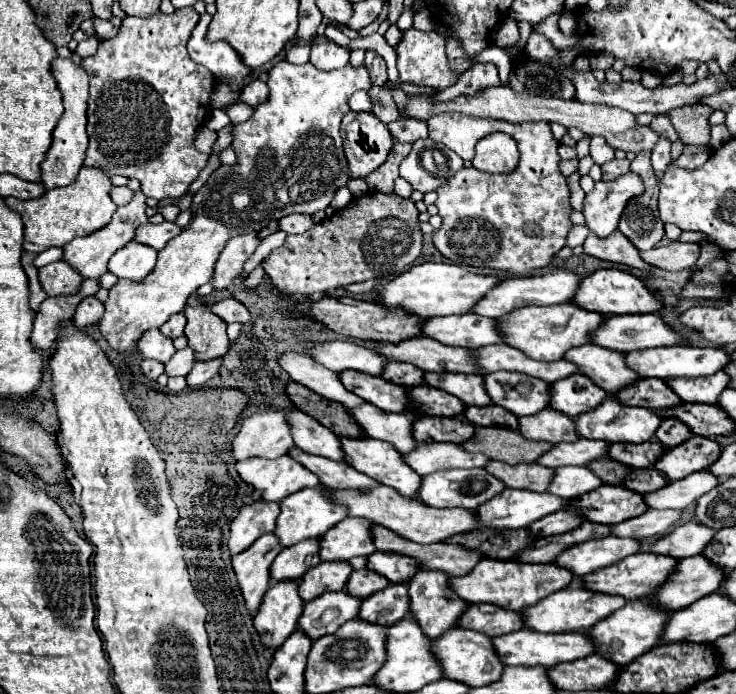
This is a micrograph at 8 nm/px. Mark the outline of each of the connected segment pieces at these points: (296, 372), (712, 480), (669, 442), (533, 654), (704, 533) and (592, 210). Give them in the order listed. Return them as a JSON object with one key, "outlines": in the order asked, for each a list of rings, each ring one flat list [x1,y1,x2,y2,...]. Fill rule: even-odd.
{"outlines":[[[284,351,278,359,278,365,290,375,292,381,302,383,304,387,312,389,314,393,318,393,330,401,342,403,346,409,354,409,364,403,358,395,344,389,344,385,340,383,336,373,322,367,308,355,302,355,296,351]],[[708,471,692,473,684,479,670,481,664,489,644,495,644,503,650,509,686,509,698,501,700,495,708,493,718,485,718,477]],[[662,419,660,427,656,431,656,439,668,449,684,443,690,435,692,435,690,429,684,423,680,423,678,419]],[[520,629,508,635,492,639,494,651,504,665,524,665,524,667,552,667,564,661,576,661,580,657,592,655,592,641,584,633,536,633,532,629]],[[690,521,686,525,676,527,674,531,666,533,664,537,660,537,650,547,650,553,668,555,668,557,674,557,674,559,700,555,702,549,710,543,714,533,716,531,710,529,710,527,704,527,704,525,696,523,696,521]],[[628,173,616,177,616,181,598,181,594,189,584,199,584,217,588,229,598,237,608,237,616,231,618,219,630,199,644,193,644,183,640,175]]]}

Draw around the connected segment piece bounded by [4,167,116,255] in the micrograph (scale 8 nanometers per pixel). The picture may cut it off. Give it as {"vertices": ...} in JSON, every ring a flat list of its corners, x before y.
{"vertices":[[82,167,76,181,68,187,56,187,46,191,38,199,20,201,20,199,4,199,10,209,20,213,24,223,24,251,28,253,42,253,50,247,64,247,74,237,86,237,102,227,106,227,116,211,114,201,110,199,112,183,110,179,100,171,92,167]]}

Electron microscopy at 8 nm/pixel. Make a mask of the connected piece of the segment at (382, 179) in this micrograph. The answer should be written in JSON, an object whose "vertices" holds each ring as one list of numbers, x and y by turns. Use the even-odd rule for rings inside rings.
{"vertices":[[394,143,392,147,392,153,388,153,388,159,376,169,372,171,366,181,368,181,368,187,372,191,382,191,382,193,392,193,392,185,394,185,394,179,398,177,398,167,402,163,402,159,410,153,410,143]]}

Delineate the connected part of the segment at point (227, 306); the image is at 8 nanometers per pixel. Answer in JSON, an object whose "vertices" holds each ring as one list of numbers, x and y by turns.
{"vertices":[[224,299,220,303,212,303,212,305,208,305,208,309,214,315,222,317,224,323,234,323,234,321,246,323,246,321,250,321,248,309,240,301,236,301,236,299]]}

